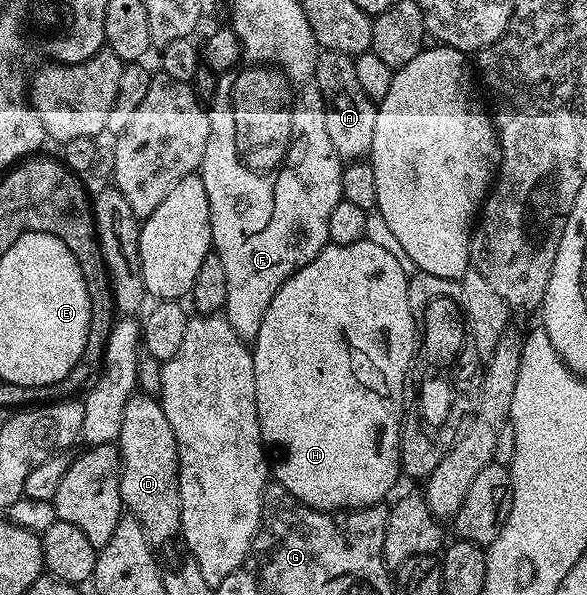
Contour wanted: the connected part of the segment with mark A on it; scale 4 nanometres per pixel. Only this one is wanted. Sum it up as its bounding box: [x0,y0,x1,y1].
[316,51,377,161]

